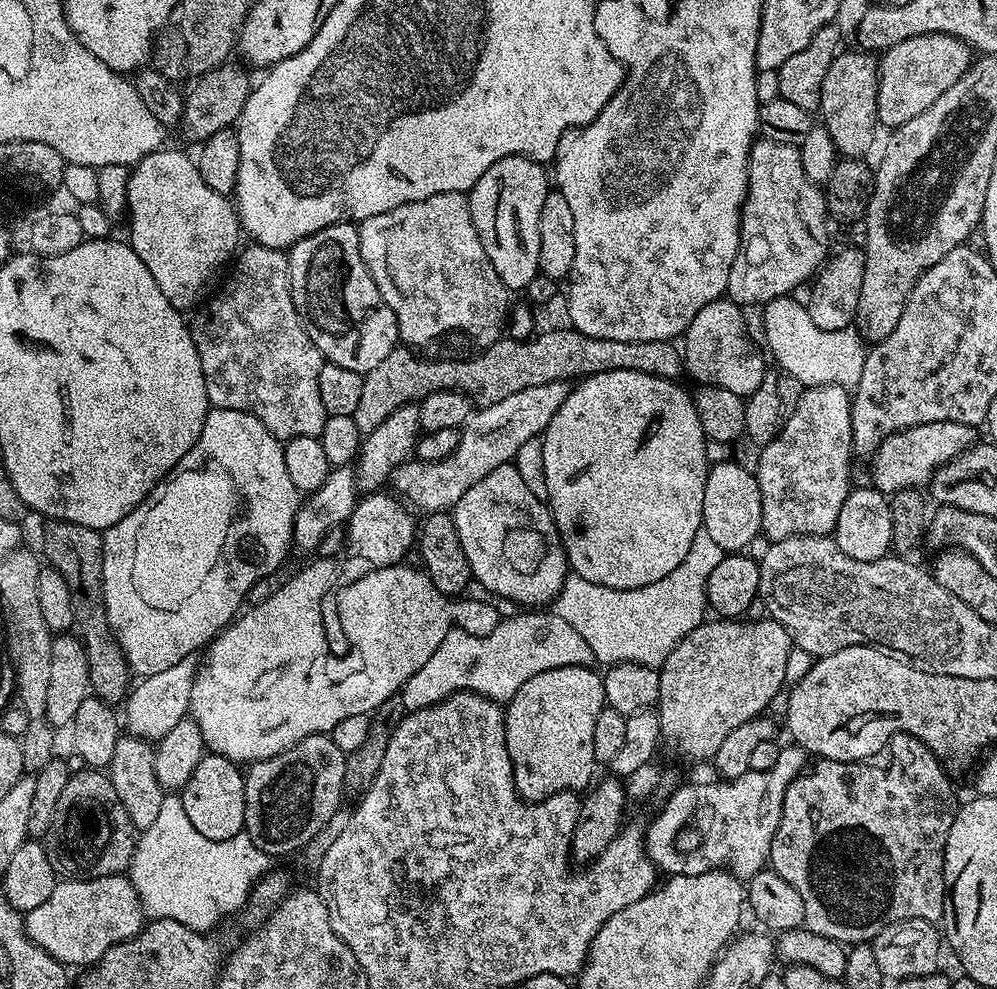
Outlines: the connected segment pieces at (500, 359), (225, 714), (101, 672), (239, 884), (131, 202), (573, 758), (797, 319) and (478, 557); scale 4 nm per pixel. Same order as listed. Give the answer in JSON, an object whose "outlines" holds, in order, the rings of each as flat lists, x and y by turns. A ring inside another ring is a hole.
{"outlines":[[[571,326,549,327,547,331,526,340,501,338,471,358,456,358,460,360,423,360,423,355,398,346,374,370,363,373,362,399,352,415,354,422,362,434,373,432,394,410,404,404,416,404,435,392,463,392,473,405,483,406,502,402,502,398,518,394,526,386,559,380,572,382,606,370,638,370,667,380,676,380,682,372,681,349,671,340,610,342,610,338,590,338]],[[316,558,313,564,306,565,297,576,290,577,277,592,270,593,261,604,256,604,253,608,245,607,216,639,207,645,208,657,199,665,196,681,190,694,190,719,198,726,198,730,202,730,205,749,211,755,234,760,240,766,247,766,258,760,274,758,311,736,331,734,334,726,338,726,338,722,351,718,353,714,375,713,376,709,382,706,382,702,397,695,404,683,428,662,430,656,442,644,446,634,453,628,452,600,442,595,423,569,417,568,416,570,406,566,407,563,401,562,389,568,368,570,365,576,358,577,353,584,348,584,341,590,336,612,340,615,340,632,344,635,344,640,336,640,331,644,328,641,328,628,320,621,320,603,323,602,324,595,328,592,327,576,332,572,332,564,331,559]],[[49,519,45,524,48,525,40,536,40,544,44,547,42,556,51,568,58,570,58,574,66,578,66,586,70,586,70,598,74,598,75,627,78,629,79,639,84,642,90,666,91,691,99,700,105,700,113,706,119,705,130,691,134,673,128,667,126,654,122,654,122,646,118,646,106,614,102,578,103,535,90,526,78,526,74,522,65,520]],[[168,794,155,822,139,833,130,879,149,917,170,918,190,930,208,934,223,916,240,907,241,911,249,903,256,881,273,864,273,857,258,850,245,831,229,840,211,840,206,834,198,834,186,818,186,806,182,806,179,795]],[[168,151,152,152,131,169,128,178,126,220,132,223,130,243,136,259,144,263,146,270,150,270,154,282,158,282,162,294,166,294,170,306,192,310,201,303,200,295,203,294,204,287,211,282,212,275,224,263,227,265,233,259,237,251,236,243,239,242,240,236,242,237,242,229,233,201,218,194,218,190,210,190,210,186,206,186,197,161,193,157,191,160,184,152]],[[563,666,558,669,546,670,545,673,537,674,534,678,530,678,528,682,522,684,522,688,507,701,504,708,504,729,506,730,506,750,510,754,510,762,512,763,512,773,514,774,514,782,516,783,516,792,520,795,520,799,529,802,545,800,559,792,579,793,580,788,587,789,593,783,595,774,598,771,598,765,594,758,594,725,597,722,598,714,606,707,604,699,604,678,603,675,595,667,583,668,582,666]],[[791,295,779,296,763,307,767,351,772,352,785,375,797,378,805,387,836,383,853,385,867,356,863,337,852,328,838,331,819,329,810,318,807,305,796,298]],[[515,463,498,466,498,470,490,470,482,482,474,482,474,486,458,498,450,515,477,585,480,583,486,591,492,592,493,597,510,598,517,606,548,606,555,601,564,580,570,575,568,555,564,552,560,531,547,503,539,501,525,485,525,479,518,474]]]}

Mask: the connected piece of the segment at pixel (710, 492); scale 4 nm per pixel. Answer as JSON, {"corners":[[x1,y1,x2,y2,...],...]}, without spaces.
{"corners":[[720,462,709,469,703,492,703,529,725,553,743,551,756,536,760,536,762,504,761,490,755,475,734,463]]}

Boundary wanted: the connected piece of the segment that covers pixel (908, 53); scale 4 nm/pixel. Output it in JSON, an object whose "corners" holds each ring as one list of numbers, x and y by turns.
{"corners":[[918,34,898,42,898,46,885,48,878,60,880,85,876,99,876,119,891,130,918,118,922,110,934,106,958,78,968,73,974,63,973,49,966,42,950,34]]}

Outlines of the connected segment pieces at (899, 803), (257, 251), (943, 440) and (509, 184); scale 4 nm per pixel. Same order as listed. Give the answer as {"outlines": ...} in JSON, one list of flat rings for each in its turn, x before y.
{"outlines":[[[896,734,892,740,883,745,879,752,874,753,868,760,841,760,817,759,807,770,800,773,798,779,786,790,786,798,782,802,782,818,778,822,778,830,774,834,774,842,770,846,771,871,776,872,798,894,802,894,802,902,806,906,803,927,814,934,822,934,822,938,834,938,840,944,851,946,871,942,886,926,903,920,925,920,939,925,944,918,944,901,946,889,944,886,944,847,946,838,950,834,950,826,956,817,958,799,952,784,948,781,949,773,940,759,923,744,918,738]],[[255,242,249,245,244,253,241,251,235,257,231,265,232,273,221,286,220,293,208,305,205,303,197,307,190,316,192,337,198,350,198,362,202,362,209,405,250,413,281,442,303,436,320,436,322,426,326,426,329,417,322,406,322,394,318,394,318,374,326,361,318,346,314,346,310,334,306,334,302,318,294,306,288,277,288,257,278,248,267,248]],[[930,422,887,436,870,460,871,487,877,488,879,492,891,494,900,492,903,488,923,489,931,485,932,475,942,465,977,443,976,432,977,429,973,425,962,422]],[[504,156,498,162,494,162,494,166,490,166,490,170,486,170,486,174,482,174,482,178,478,178,478,182,472,187,471,192,467,193,470,218,474,222,474,230,478,230,478,238,482,242,482,250,486,250,486,258,490,258,490,266,494,266,494,274,498,274,498,278,502,278,505,288,509,290,515,290,515,288,520,288,520,290,527,289,528,283,535,276,541,275,538,218,542,218,542,202,546,202,550,191,550,176,549,173,547,176,544,171,546,171,545,165,536,160,531,160,529,156]]]}

